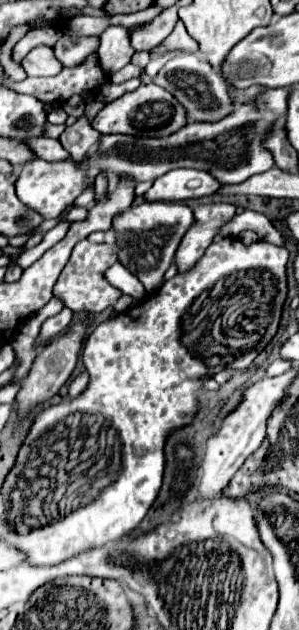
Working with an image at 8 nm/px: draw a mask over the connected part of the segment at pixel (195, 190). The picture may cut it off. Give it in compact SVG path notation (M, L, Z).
M173 169L161 175L145 193L147 201L185 201L217 193L221 183L201 169Z

